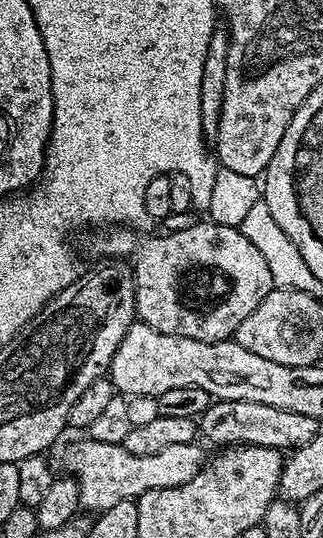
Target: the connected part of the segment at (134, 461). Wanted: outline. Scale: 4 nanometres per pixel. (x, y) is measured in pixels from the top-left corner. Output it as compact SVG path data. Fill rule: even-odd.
M87 437L81 439L81 443L68 455L68 467L73 471L69 472L80 484L80 506L88 513L105 511L118 505L118 501L137 500L142 493L146 493L150 489L170 489L178 485L186 485L186 481L193 479L203 469L206 462L206 454L204 455L203 449L196 441L182 445L166 445L166 449L149 450L148 455L136 455L140 453L119 443L103 443Z

